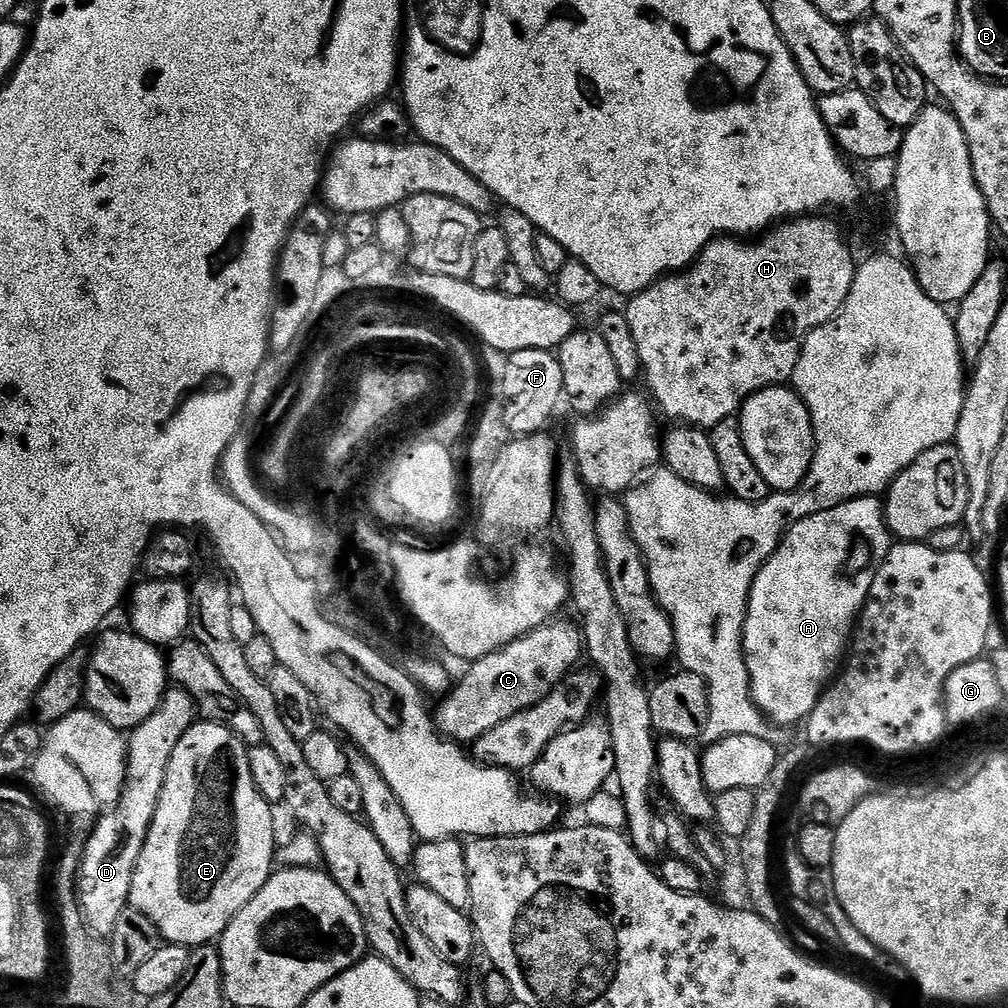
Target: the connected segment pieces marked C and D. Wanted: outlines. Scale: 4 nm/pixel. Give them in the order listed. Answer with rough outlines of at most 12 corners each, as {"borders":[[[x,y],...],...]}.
{"borders":[[[553,618],[472,669],[434,723],[468,746],[530,710],[581,663]],[[185,688],[127,737],[119,802],[80,863],[80,908],[111,937],[129,907],[174,746],[197,720]]]}

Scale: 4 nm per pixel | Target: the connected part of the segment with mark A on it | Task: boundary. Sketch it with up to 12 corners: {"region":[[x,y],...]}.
{"region":[[883,503],[791,525],[752,583],[744,658],[773,724],[841,671]]}

